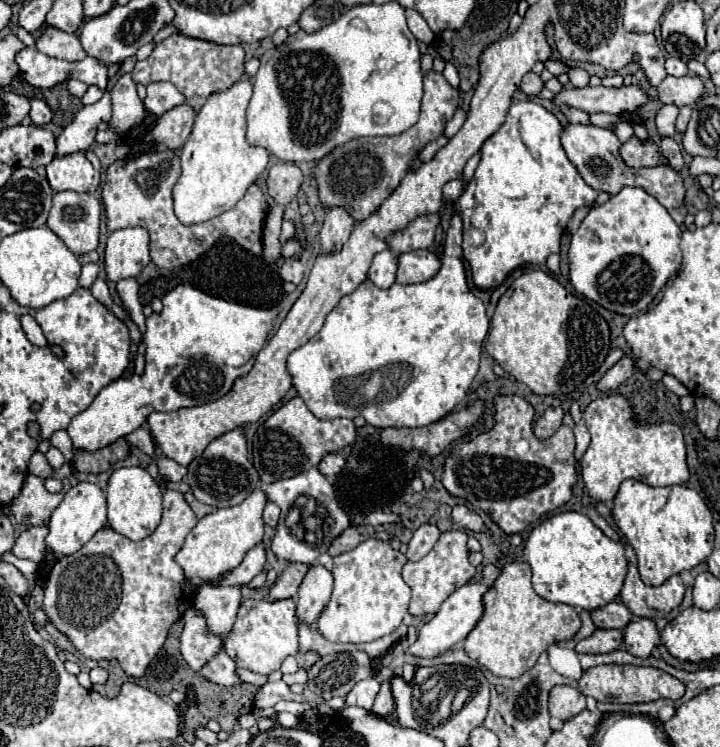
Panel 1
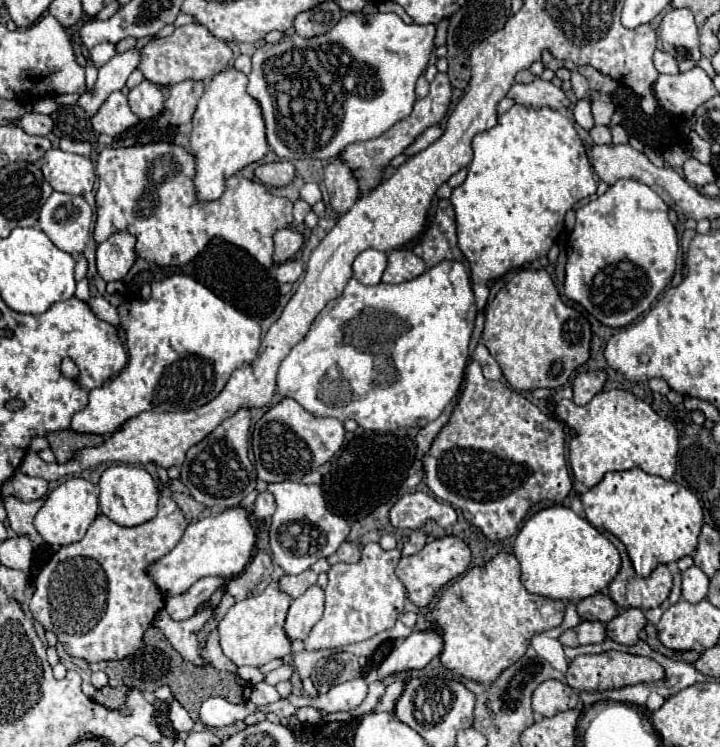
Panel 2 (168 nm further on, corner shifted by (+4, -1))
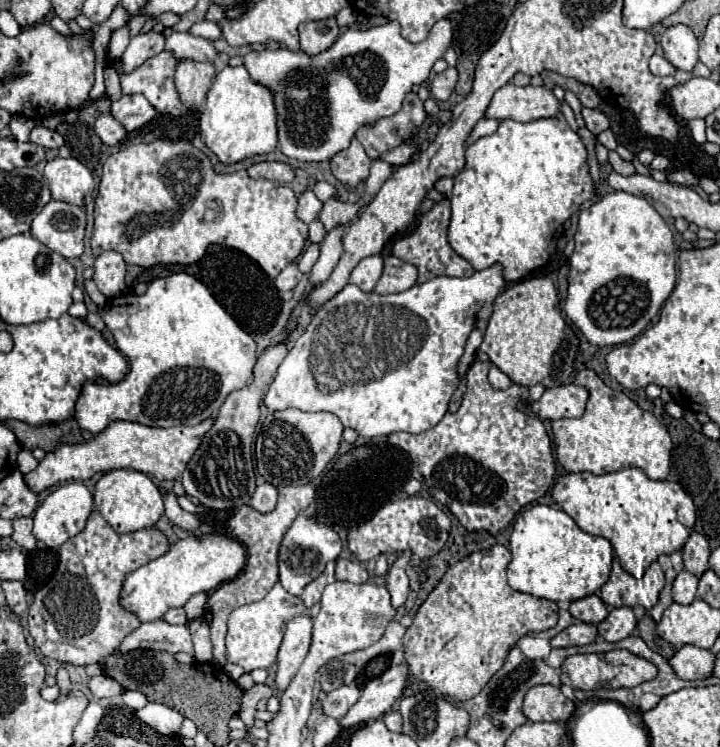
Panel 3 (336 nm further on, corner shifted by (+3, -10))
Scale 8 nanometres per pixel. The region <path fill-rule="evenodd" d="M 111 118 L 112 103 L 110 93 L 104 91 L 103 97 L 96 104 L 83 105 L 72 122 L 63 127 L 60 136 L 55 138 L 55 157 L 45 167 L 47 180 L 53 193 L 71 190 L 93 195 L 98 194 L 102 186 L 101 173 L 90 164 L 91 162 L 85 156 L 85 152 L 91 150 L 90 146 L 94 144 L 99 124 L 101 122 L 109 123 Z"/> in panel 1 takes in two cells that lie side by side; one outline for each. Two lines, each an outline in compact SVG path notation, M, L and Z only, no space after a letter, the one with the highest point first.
M104 91L103 97L92 105L83 105L82 109L76 113L72 122L63 127L60 136L55 138L55 156L66 156L76 152L87 152L94 144L97 127L101 122L109 123L112 118L112 103L110 93Z
M84 152L55 156L45 168L51 190L98 194L101 186L101 173L94 169Z

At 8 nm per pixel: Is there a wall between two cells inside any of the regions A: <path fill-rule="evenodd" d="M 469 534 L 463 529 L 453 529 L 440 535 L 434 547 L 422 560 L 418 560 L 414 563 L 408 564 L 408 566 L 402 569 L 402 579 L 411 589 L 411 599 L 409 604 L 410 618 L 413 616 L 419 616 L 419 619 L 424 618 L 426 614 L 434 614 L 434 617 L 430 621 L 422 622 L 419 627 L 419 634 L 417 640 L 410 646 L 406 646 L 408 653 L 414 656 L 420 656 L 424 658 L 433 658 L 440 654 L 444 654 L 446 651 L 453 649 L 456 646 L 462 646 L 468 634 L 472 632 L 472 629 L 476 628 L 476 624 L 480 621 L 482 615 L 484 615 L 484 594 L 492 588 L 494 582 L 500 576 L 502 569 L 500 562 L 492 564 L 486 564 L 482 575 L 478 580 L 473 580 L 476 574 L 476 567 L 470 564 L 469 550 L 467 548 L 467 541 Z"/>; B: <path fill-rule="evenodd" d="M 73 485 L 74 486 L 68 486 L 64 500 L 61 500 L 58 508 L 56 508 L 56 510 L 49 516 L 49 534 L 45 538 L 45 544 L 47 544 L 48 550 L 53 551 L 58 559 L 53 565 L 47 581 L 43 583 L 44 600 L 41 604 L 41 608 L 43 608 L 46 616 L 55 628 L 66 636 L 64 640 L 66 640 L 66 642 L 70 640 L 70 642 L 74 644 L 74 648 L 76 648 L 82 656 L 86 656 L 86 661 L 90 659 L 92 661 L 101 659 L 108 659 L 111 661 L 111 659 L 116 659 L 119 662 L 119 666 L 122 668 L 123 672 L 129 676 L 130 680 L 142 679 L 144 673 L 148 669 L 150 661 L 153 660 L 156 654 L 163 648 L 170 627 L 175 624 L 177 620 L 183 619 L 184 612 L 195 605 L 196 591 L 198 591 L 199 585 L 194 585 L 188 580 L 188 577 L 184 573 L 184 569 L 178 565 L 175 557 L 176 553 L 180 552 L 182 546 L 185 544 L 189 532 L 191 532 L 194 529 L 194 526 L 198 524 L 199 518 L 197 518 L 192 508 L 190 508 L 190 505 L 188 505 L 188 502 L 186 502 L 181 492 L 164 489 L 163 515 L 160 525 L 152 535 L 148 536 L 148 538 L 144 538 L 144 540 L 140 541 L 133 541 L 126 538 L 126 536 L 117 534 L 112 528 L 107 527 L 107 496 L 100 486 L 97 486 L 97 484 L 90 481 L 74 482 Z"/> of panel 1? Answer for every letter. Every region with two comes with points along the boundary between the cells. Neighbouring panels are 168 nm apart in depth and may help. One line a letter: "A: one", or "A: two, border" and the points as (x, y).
A: two, border (472, 580), (461, 584), (441, 604), (435, 615)
B: two, border (106, 527), (102, 527), (74, 553), (57, 556)

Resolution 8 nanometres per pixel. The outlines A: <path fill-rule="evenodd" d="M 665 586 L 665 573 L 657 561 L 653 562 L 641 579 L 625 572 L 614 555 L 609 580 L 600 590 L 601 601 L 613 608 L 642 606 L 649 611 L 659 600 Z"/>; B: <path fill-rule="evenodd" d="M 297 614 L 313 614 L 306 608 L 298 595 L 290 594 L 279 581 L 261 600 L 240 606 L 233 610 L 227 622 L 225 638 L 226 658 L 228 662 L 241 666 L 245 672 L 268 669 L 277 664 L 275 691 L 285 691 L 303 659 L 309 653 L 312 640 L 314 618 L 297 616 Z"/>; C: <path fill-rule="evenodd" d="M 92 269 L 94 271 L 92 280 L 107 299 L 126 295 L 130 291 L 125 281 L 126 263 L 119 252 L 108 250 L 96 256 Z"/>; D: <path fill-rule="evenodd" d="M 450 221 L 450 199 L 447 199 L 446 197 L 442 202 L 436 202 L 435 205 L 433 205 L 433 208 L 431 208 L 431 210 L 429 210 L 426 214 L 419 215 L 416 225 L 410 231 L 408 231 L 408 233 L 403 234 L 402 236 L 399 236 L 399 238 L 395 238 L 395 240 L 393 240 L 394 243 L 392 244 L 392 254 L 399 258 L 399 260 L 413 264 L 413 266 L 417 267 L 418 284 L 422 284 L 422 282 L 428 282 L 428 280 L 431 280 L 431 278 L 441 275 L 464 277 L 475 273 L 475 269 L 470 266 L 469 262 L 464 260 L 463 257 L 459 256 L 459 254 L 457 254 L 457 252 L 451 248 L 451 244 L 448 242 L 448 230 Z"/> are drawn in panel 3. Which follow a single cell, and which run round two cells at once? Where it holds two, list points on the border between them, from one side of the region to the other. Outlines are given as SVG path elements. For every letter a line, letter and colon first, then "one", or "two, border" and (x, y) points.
A: one
B: two, border (297, 616), (286, 624), (278, 647), (276, 663)
C: one
D: one

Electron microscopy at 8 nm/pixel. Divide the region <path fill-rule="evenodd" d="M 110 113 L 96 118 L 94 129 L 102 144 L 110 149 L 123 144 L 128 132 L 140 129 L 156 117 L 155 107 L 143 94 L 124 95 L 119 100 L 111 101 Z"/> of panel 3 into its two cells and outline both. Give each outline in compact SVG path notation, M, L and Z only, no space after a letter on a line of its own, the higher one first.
M143 94L124 95L111 101L110 114L121 122L128 132L140 129L156 117L155 107Z
M101 114L96 118L94 123L94 129L99 139L101 139L102 144L108 146L110 149L115 149L117 147L115 144L123 144L125 136L128 133L126 128L124 128L112 114Z

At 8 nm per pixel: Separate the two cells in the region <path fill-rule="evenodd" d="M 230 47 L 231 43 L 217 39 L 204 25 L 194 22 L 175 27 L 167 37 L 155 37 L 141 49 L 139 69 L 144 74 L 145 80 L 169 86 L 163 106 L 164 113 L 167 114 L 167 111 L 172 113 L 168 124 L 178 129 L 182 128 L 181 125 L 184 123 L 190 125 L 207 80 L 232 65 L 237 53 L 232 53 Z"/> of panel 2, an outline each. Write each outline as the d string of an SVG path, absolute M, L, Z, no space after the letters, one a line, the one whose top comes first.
M194 22L175 27L167 37L155 37L146 44L141 49L139 69L145 80L153 84L172 86L187 80L207 82L213 75L232 65L237 53L232 53L230 47L231 43L217 39L204 25Z
M187 80L169 86L166 91L164 102L164 113L172 113L172 117L167 121L174 128L182 128L181 125L190 125L194 116L194 110L205 90L205 81Z

